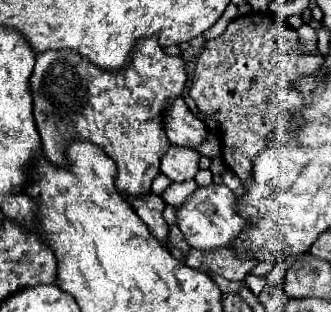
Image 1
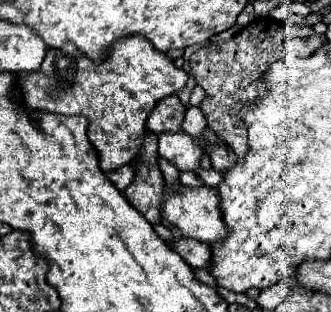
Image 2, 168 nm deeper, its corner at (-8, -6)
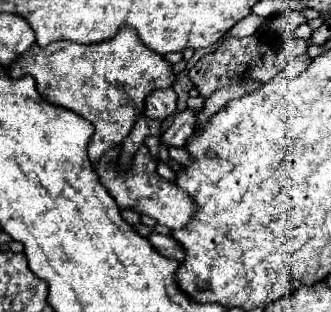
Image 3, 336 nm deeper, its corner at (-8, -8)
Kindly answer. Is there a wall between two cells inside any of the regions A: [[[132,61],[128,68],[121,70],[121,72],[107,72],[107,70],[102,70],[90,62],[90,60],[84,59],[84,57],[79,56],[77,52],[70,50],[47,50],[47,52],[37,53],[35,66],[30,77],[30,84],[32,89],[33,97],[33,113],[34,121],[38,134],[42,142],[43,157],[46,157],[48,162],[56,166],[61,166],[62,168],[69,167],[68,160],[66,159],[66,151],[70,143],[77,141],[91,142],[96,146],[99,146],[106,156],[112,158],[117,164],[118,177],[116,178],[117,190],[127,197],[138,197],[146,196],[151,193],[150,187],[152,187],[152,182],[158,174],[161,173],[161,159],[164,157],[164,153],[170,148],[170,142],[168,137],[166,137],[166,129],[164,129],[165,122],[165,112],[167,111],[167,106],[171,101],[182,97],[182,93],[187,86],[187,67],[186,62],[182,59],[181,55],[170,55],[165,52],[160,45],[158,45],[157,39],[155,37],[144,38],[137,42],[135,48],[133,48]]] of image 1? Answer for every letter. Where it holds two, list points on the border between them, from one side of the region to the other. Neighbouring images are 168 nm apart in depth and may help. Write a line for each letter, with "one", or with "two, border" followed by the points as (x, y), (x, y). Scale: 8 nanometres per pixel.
A: one

